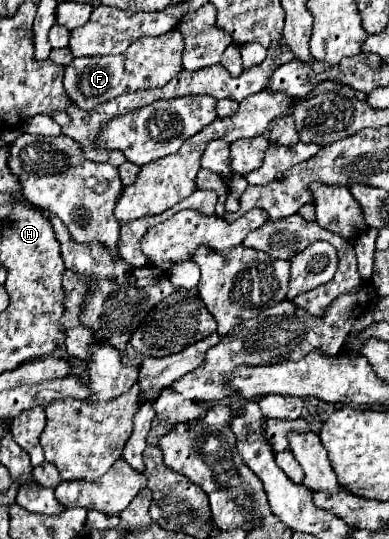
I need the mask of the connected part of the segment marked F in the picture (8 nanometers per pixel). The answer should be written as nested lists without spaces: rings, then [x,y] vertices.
[[[171,30],[163,36],[139,38],[123,54],[117,56],[75,58],[73,64],[69,64],[65,70],[63,78],[65,92],[73,104],[91,110],[125,92],[163,86],[181,72],[181,56],[183,56],[183,34],[179,30]]]

